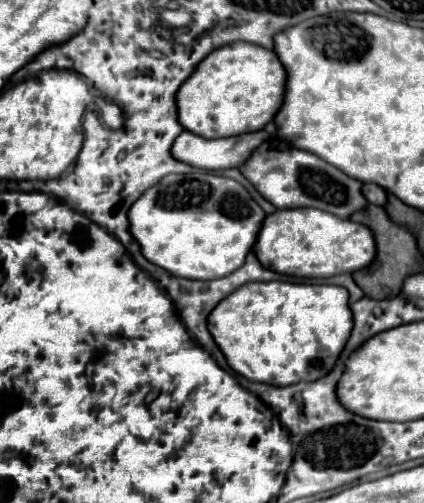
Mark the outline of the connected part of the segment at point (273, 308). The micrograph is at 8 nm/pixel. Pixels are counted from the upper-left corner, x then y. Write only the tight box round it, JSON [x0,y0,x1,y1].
[208,281,354,387]

